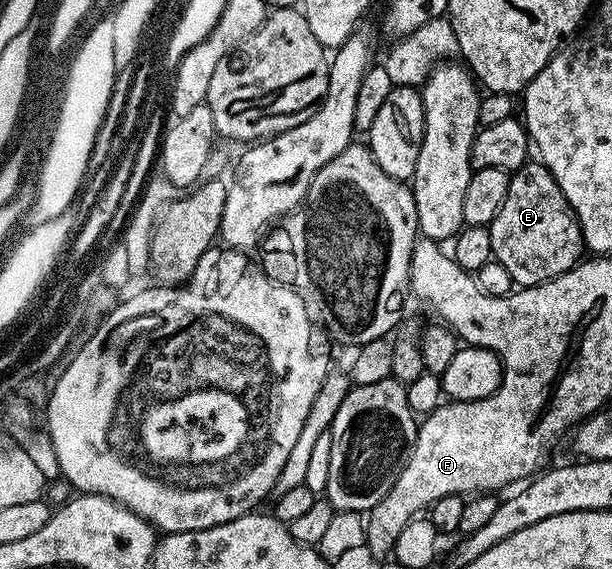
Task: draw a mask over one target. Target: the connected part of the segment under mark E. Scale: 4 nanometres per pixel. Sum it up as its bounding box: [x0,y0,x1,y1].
[489,160,585,288]

